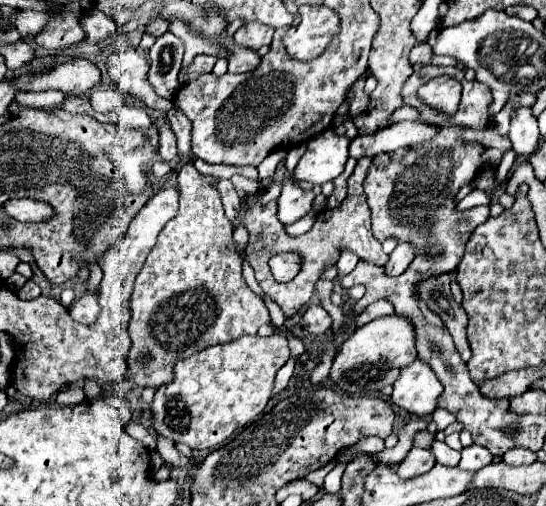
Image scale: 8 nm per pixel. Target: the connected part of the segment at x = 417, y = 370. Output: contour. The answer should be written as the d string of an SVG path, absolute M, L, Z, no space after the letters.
M416 359L414 365L402 369L402 377L398 377L398 381L394 383L392 401L408 413L428 417L438 407L440 395L442 385L436 379L434 371L430 369L430 365Z

